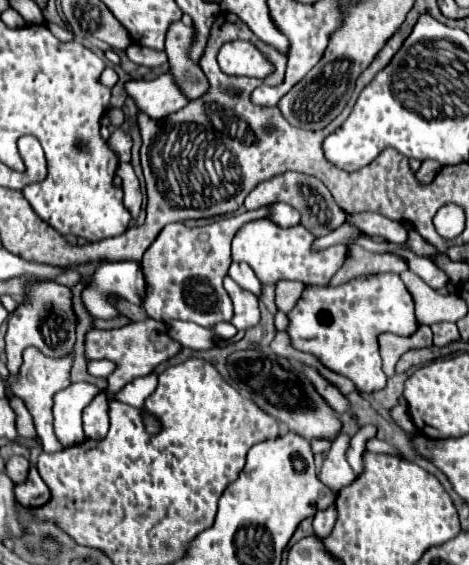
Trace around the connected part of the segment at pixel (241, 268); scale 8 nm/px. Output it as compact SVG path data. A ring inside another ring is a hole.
M232 262L228 274L230 274L230 278L232 278L238 286L242 286L242 288L254 292L256 296L260 294L262 284L260 284L260 280L254 276L252 268L250 268L246 262Z

